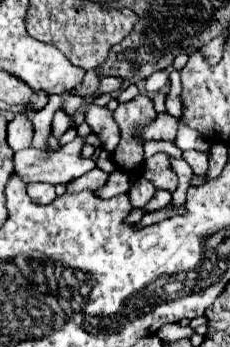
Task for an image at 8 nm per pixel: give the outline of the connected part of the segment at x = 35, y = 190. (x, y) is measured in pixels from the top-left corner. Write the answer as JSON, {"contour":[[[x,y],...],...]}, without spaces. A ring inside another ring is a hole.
{"contour":[[[31,183],[27,185],[27,195],[37,205],[49,205],[55,199],[55,187],[47,183]]]}

